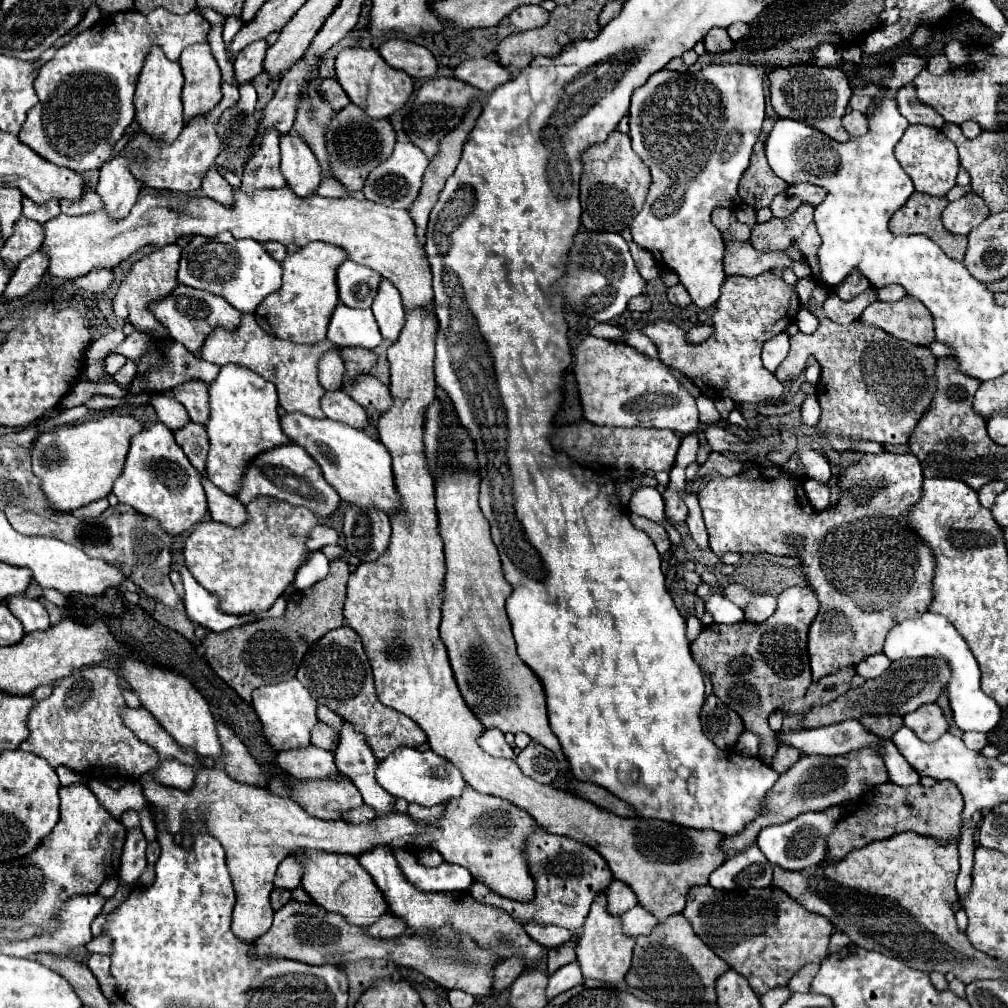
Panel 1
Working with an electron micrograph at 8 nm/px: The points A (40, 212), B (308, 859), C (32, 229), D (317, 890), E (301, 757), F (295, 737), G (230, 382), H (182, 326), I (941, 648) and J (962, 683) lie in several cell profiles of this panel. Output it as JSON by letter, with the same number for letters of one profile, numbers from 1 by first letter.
{"A":1,"B":2,"C":3,"D":2,"E":4,"F":5,"G":6,"H":7,"I":8,"J":8}

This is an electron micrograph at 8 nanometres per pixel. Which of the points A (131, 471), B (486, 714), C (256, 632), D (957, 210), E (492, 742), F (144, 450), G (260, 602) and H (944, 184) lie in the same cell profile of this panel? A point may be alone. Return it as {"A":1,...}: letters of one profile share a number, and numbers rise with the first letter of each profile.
{"A":1,"B":2,"C":3,"D":4,"E":5,"F":1,"G":6,"H":7}

